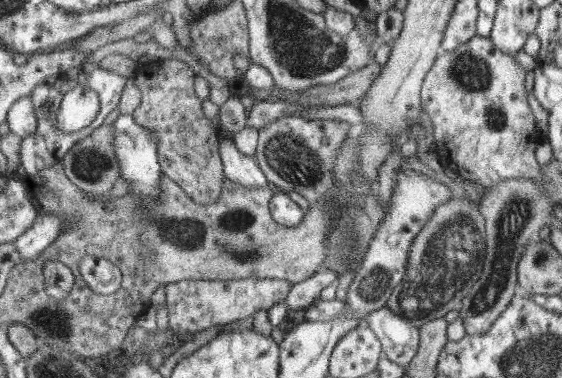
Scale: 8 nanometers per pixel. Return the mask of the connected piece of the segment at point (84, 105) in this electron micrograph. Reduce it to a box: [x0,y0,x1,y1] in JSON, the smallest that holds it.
[56,87,100,133]

